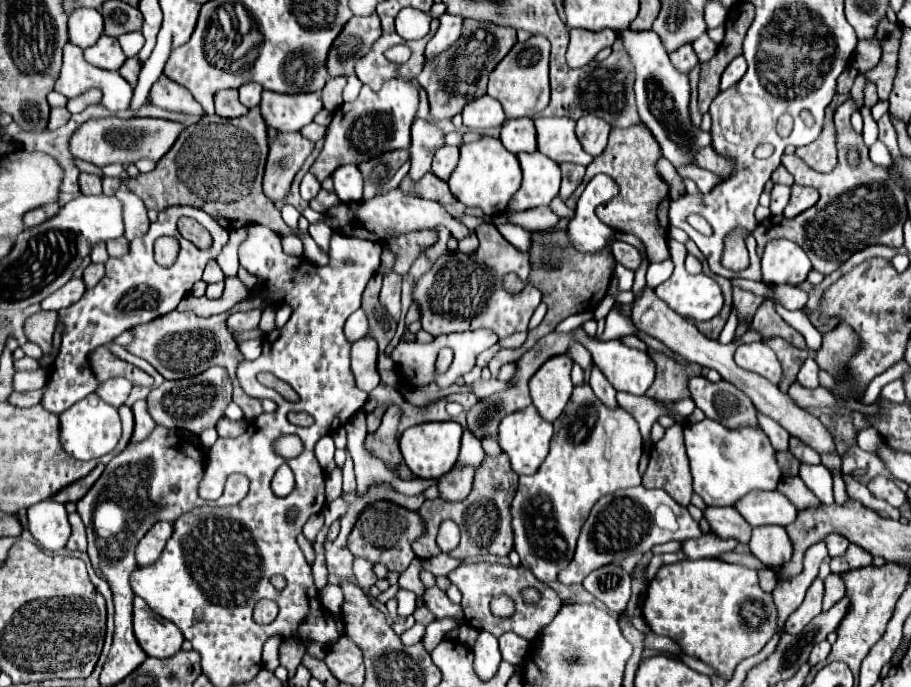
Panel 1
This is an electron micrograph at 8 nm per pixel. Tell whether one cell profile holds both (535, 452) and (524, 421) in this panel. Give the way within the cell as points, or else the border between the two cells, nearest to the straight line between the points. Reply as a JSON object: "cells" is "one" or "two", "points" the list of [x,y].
{"cells":"one","points":[[537,450]]}

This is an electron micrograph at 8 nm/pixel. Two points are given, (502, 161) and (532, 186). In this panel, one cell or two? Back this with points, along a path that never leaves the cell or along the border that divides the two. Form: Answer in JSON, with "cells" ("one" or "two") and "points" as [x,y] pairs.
{"cells":"two","points":[[493,217],[500,216],[506,212],[512,196],[518,192],[522,185],[523,172],[517,155]]}

